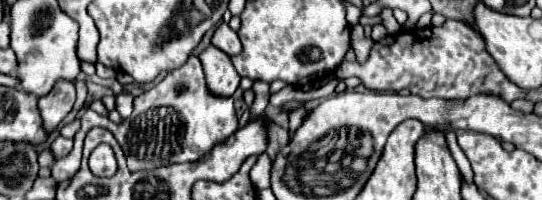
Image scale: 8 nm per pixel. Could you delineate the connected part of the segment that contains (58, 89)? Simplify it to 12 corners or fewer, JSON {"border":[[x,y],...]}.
{"border":[[59,79],[39,97],[43,123],[55,131],[75,103],[73,81]]}

